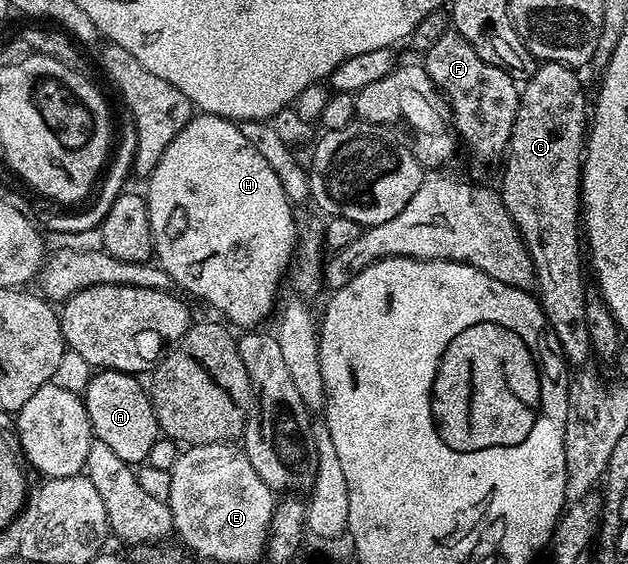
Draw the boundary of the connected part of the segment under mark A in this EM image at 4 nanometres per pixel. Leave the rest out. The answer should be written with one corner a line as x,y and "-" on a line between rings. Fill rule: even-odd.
99,370
94,375
87,384
87,392
82,393
94,439
105,442
105,446
109,446
109,450
126,464
142,465
149,450
153,450
153,442
161,436
150,395
130,372

